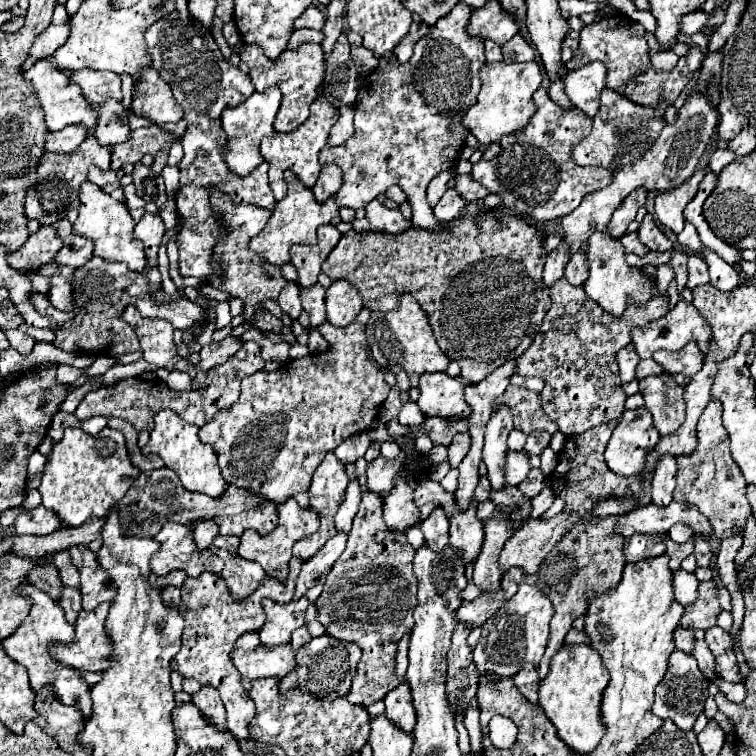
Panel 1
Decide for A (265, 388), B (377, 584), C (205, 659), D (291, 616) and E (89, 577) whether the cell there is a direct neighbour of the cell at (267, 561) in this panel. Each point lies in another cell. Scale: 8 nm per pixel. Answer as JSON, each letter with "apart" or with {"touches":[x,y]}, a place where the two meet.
{"A":{"touches":[295,500]},"B":"apart","C":{"touches":[287,574]},"D":"apart","E":"apart"}

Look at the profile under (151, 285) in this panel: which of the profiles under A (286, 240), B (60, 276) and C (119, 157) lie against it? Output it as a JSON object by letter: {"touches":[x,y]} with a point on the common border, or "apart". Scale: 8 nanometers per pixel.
{"A":"apart","B":{"touches":[70,297]},"C":"apart"}

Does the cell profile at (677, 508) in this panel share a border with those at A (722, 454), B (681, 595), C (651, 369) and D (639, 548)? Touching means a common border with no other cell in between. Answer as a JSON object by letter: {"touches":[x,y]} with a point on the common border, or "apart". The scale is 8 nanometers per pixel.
{"A":{"touches":[698,511]},"B":"apart","C":"apart","D":{"touches":[645,533]}}

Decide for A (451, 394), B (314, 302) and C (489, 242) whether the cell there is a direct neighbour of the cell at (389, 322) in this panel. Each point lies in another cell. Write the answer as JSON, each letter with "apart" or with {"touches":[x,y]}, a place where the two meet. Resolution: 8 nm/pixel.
{"A":{"touches":[429,372]},"B":"apart","C":{"touches":[429,323]}}

